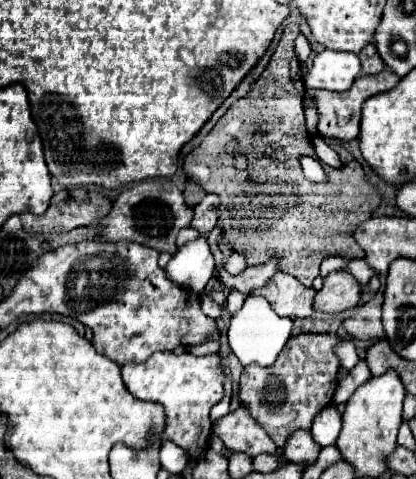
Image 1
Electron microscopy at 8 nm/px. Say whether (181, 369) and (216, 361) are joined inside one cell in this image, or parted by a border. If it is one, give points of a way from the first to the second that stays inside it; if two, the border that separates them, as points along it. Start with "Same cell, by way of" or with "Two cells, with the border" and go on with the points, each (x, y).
Same cell, by way of (198, 367)

